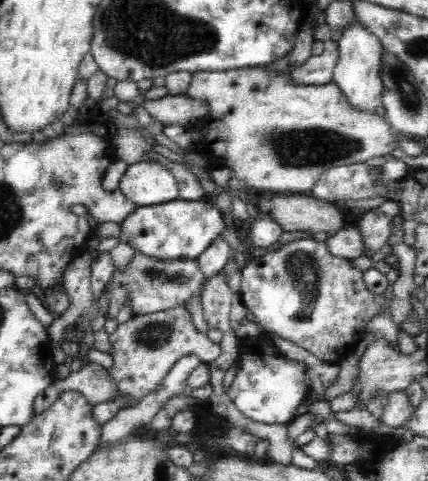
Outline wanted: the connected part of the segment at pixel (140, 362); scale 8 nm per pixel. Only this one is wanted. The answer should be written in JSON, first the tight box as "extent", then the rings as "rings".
{"extent":[108,307,221,402],"rings":[[[184,307],[164,309],[152,314],[131,316],[109,335],[113,367],[108,369],[110,381],[118,385],[128,401],[138,402],[160,386],[172,365],[184,355],[195,354],[202,363],[211,363],[219,357],[221,346],[208,339],[194,327],[190,313]]]}

